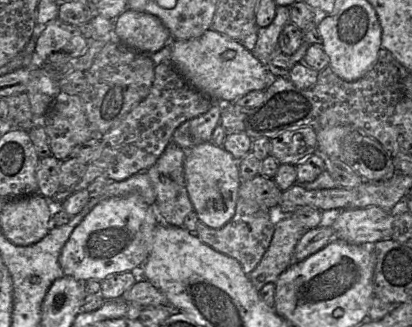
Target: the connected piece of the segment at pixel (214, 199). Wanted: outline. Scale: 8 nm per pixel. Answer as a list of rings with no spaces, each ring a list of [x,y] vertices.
[[[211,141],[185,150],[184,177],[188,196],[199,221],[210,228],[223,227],[235,214],[242,181],[238,162],[222,146],[216,146]]]

